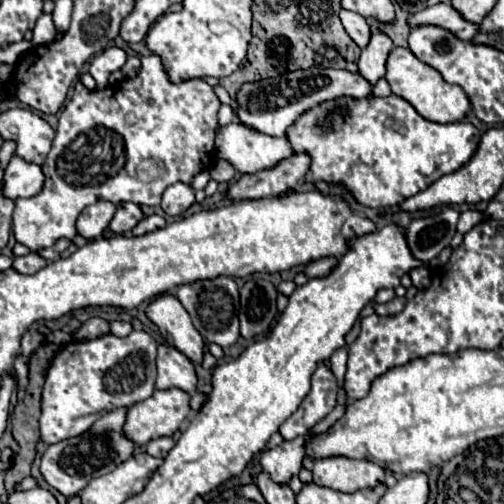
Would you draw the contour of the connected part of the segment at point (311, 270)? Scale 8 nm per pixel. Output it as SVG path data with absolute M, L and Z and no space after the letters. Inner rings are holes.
M325 257L325 259L317 259L305 265L305 275L307 277L325 277L333 267L337 265L335 257Z

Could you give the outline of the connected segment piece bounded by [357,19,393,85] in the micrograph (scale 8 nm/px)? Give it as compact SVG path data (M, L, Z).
M369 19L369 27L371 27L371 41L361 51L357 65L359 65L361 77L365 77L369 85L375 85L381 77L385 77L385 61L389 51L393 49L393 41L381 31L375 19Z

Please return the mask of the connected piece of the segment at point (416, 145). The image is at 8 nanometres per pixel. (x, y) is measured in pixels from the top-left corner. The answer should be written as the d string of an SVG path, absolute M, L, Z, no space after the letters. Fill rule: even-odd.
M369 95L365 99L341 97L317 105L315 109L303 113L289 127L287 139L295 151L305 151L311 155L311 177L315 181L345 183L345 187L355 195L359 203L373 209L387 209L417 195L419 191L425 191L439 177L461 169L475 155L475 149L481 141L481 133L469 121L445 125L427 121L405 99L397 95Z

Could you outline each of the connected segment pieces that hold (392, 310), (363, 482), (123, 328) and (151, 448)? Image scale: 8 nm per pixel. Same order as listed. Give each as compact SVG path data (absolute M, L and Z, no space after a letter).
M397 297L397 299L393 299L393 301L387 304L375 304L374 310L380 316L393 316L401 313L401 309L405 307L405 303L407 303L405 297Z
M325 457L313 461L313 481L343 493L367 489L383 483L383 467L371 461L357 461L349 457Z
M109 321L109 327L111 327L111 333L117 337L127 337L133 331L131 323L127 321Z
M159 437L159 439L153 439L153 441L147 443L147 453L149 453L151 457L163 459L173 445L175 445L175 441L173 441L171 437Z

